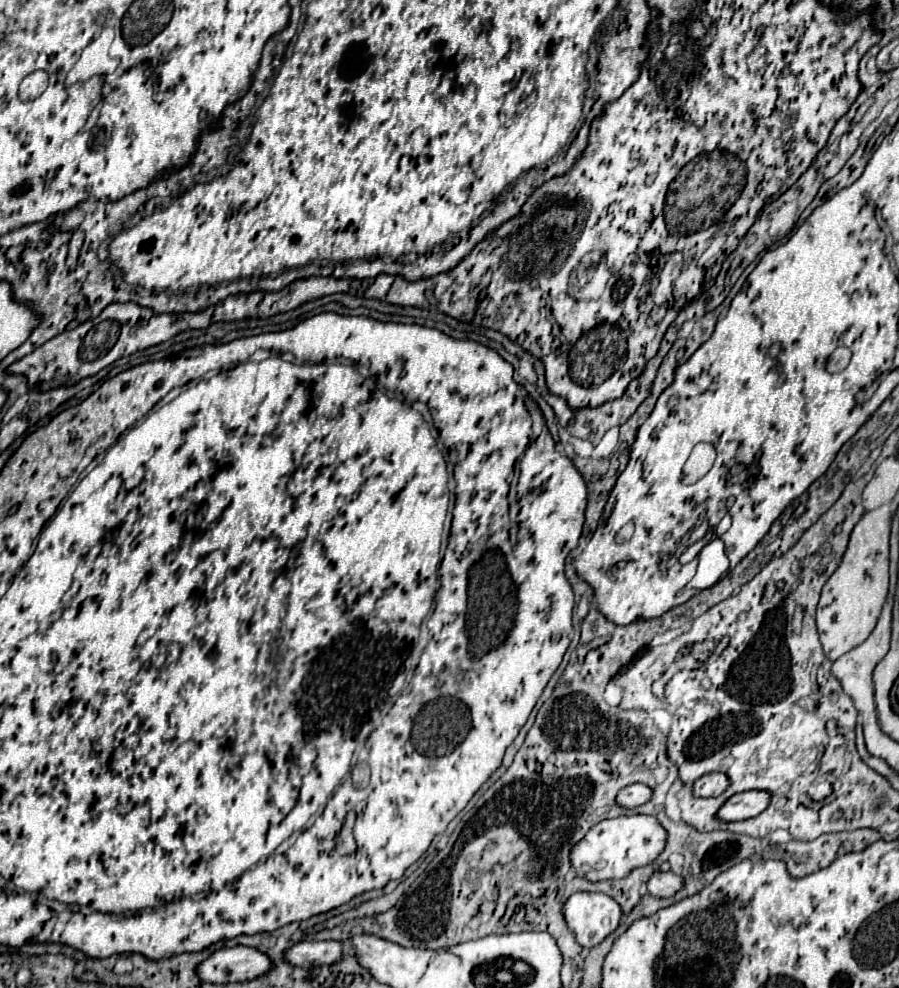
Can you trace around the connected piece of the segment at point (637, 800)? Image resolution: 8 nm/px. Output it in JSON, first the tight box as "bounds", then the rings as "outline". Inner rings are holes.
{"bounds":[615,784,651,808],"outline":[[[629,784],[617,794],[615,802],[621,808],[637,808],[637,806],[645,804],[649,798],[651,798],[651,788],[649,786],[645,786],[645,784]]]}

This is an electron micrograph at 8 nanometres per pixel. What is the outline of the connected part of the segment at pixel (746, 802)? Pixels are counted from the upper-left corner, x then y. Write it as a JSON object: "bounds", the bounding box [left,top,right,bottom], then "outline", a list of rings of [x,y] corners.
{"bounds":[717,790,769,822],"outline":[[[749,790],[731,796],[725,806],[717,812],[717,818],[723,822],[733,822],[733,820],[747,820],[757,814],[761,814],[769,804],[769,794],[759,792],[759,790]]]}

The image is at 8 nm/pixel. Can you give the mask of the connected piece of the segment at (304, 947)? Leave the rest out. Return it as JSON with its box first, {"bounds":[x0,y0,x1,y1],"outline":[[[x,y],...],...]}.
{"bounds":[285,942,341,966],"outline":[[[297,942],[285,950],[285,962],[291,966],[323,966],[335,964],[341,958],[341,942]]]}

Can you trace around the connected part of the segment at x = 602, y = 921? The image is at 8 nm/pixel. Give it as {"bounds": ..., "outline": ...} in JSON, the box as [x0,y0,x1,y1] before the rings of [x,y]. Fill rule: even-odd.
{"bounds":[563,892,621,948],"outline":[[[575,892],[563,904],[563,918],[577,942],[591,948],[619,926],[621,908],[607,894]]]}

